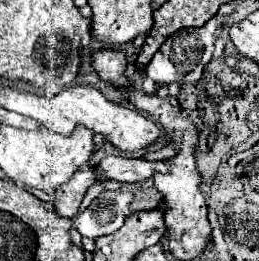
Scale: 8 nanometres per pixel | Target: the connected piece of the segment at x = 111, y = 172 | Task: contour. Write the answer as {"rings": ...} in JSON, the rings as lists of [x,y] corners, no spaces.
{"rings":[[[106,157],[100,163],[100,173],[112,181],[144,181],[156,173],[168,173],[168,165],[164,161]]]}

